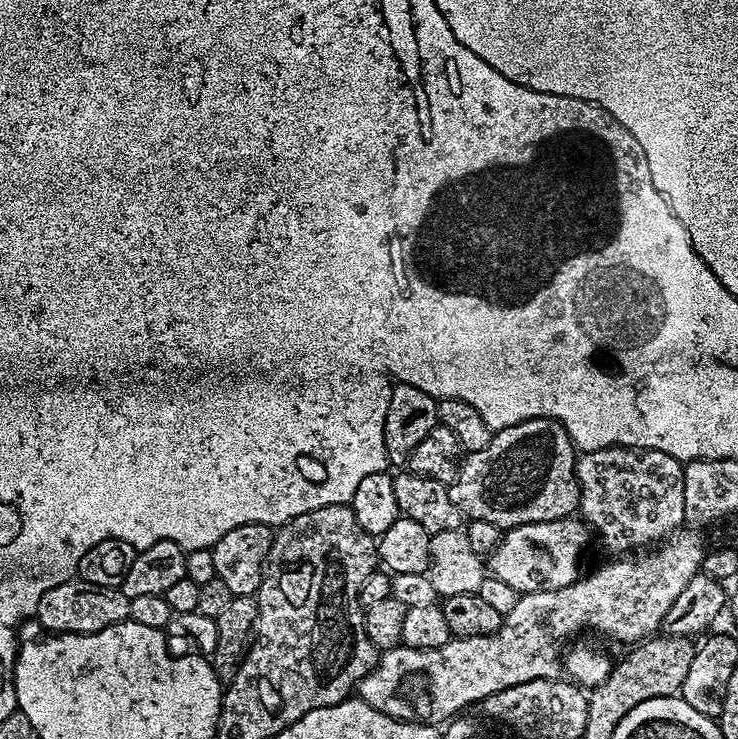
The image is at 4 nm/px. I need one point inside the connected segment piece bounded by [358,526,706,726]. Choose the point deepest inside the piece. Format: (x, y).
(628, 599)

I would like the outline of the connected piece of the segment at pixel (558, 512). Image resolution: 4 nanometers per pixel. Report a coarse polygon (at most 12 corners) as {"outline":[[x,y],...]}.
{"outline":[[523,420],[467,453],[448,493],[501,530],[580,506],[576,445]]}

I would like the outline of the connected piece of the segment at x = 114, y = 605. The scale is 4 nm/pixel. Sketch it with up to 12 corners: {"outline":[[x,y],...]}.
{"outline":[[79,578],[46,590],[48,634],[91,636],[128,619],[119,588]]}

